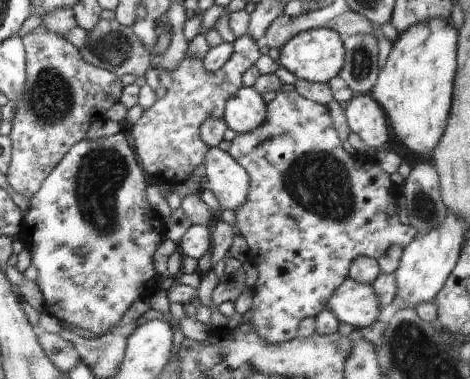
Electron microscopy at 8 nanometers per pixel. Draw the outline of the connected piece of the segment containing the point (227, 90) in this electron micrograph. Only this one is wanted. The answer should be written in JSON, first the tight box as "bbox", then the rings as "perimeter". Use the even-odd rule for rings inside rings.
{"bbox":[131,34,261,186],"perimeter":[[[245,34],[236,38],[233,54],[217,72],[205,70],[202,60],[193,60],[185,55],[181,64],[169,76],[173,84],[163,98],[156,98],[149,110],[144,110],[141,118],[131,125],[131,136],[135,144],[134,152],[147,177],[156,176],[160,181],[174,186],[185,181],[204,163],[205,153],[210,149],[200,136],[200,126],[209,116],[223,118],[225,103],[244,85],[242,76],[253,66],[261,53],[257,40]]]}

